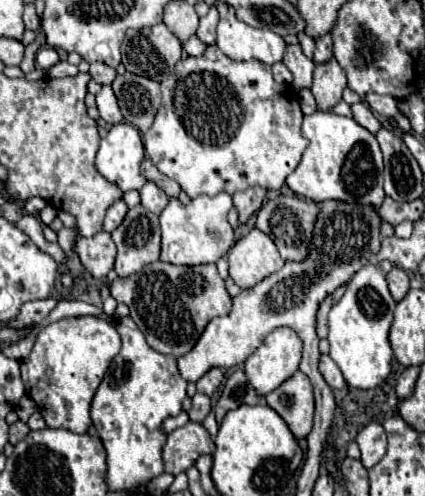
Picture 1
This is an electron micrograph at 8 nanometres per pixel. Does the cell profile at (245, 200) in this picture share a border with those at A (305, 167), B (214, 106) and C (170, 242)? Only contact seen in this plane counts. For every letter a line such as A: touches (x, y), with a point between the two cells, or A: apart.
A: apart
B: touches (252, 185)
C: touches (232, 200)

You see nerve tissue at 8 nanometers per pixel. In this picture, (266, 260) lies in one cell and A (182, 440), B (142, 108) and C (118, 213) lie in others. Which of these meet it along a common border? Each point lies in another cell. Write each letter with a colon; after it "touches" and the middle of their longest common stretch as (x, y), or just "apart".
A: apart
B: apart
C: apart

